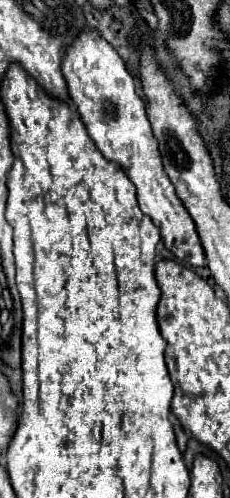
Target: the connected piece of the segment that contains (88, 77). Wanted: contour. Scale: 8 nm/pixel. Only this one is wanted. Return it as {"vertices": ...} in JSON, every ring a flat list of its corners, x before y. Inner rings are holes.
{"vertices":[[82,32,82,36,78,36,78,40,74,40,70,46,66,60,62,62,62,72,68,82,70,98,76,104,90,138,96,142,102,156,118,162,126,176,134,182,138,190,138,204,142,212,146,212,158,226,164,246,174,254,176,260,190,266,202,266,206,258,196,224,164,172,158,140,154,138,148,122,146,104,138,96,136,82,126,70,118,52,96,32]]}

